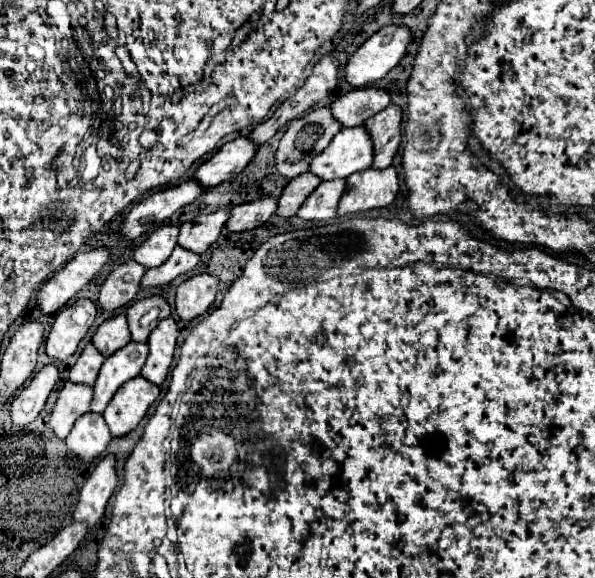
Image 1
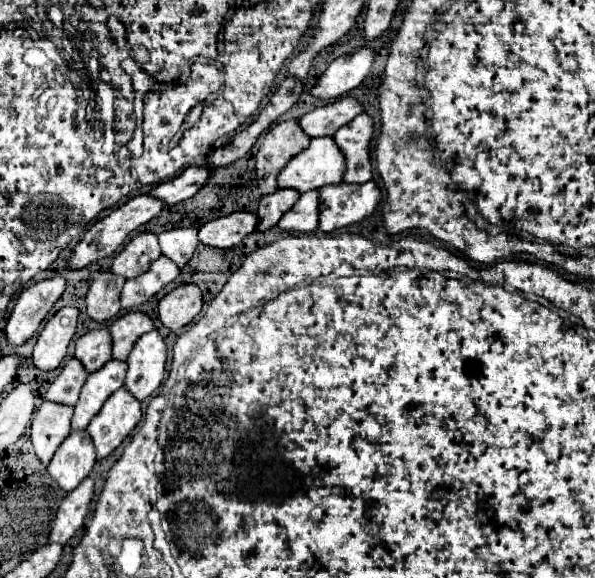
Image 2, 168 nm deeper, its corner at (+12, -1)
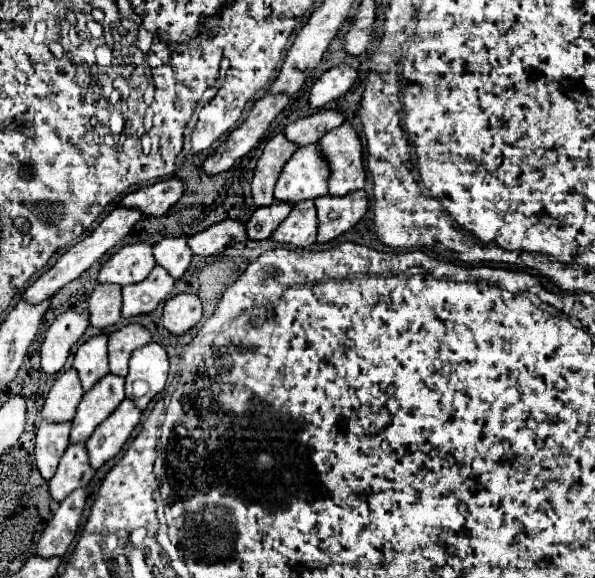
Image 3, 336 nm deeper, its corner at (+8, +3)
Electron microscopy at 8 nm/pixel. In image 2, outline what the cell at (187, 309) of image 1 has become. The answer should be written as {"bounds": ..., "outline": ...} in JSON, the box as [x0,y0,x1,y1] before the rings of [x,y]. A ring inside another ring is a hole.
{"bounds":[158,284,202,330],"outline":[[[182,284],[166,294],[158,304],[158,318],[168,330],[180,330],[194,320],[202,310],[200,288]]]}

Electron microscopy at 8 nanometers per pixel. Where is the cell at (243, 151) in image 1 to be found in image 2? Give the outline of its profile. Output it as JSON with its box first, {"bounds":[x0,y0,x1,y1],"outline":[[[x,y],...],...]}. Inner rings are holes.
{"bounds":[150,166,210,206],"outline":[[[206,166],[204,168],[186,168],[176,178],[172,178],[172,180],[162,182],[160,186],[156,186],[150,192],[150,196],[162,200],[168,206],[178,204],[182,200],[192,198],[204,186],[204,182],[208,180],[208,176],[210,176],[210,170]]]}

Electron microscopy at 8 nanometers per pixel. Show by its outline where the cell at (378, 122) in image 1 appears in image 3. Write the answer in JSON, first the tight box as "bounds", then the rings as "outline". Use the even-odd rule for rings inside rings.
{"bounds":[318,122,366,196],"outline":[[[350,122],[324,134],[318,148],[330,162],[330,194],[344,196],[364,188],[366,170],[362,162],[362,142]]]}

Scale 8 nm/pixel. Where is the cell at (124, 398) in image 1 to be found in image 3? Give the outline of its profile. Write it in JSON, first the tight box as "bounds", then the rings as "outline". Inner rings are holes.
{"bounds":[86,398,142,468],"outline":[[[124,398],[124,402],[120,402],[120,406],[98,426],[98,430],[94,430],[86,442],[90,464],[94,468],[100,468],[122,450],[134,426],[140,422],[140,414],[142,412],[136,408],[136,404],[130,402],[130,398]]]}

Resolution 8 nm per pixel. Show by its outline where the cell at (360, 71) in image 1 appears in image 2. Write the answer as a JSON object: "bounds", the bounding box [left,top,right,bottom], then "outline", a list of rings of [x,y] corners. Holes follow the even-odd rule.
{"bounds":[310,48,374,100],"outline":[[[358,48],[352,54],[336,58],[318,82],[310,88],[310,94],[320,100],[340,98],[354,90],[368,74],[374,62],[374,52],[370,48]]]}

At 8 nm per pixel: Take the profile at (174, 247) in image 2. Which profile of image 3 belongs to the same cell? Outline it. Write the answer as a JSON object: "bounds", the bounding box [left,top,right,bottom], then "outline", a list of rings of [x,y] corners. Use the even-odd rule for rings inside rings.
{"bounds":[154,236,192,280],"outline":[[[166,236],[154,246],[154,258],[164,266],[176,280],[186,272],[192,262],[192,250],[188,246],[188,236]]]}

